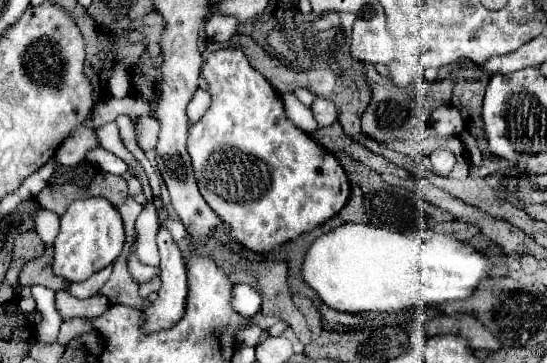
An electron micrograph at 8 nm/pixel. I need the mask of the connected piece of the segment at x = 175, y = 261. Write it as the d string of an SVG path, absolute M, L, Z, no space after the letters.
M160 226L158 230L158 250L160 250L160 278L162 278L162 288L158 292L158 298L144 308L144 322L142 328L146 332L160 332L160 330L168 330L172 328L172 324L176 324L176 320L180 320L180 316L184 316L184 300L188 300L188 276L186 276L186 264L184 258L180 254L180 248L176 246L176 242L172 240L170 232L166 228Z

